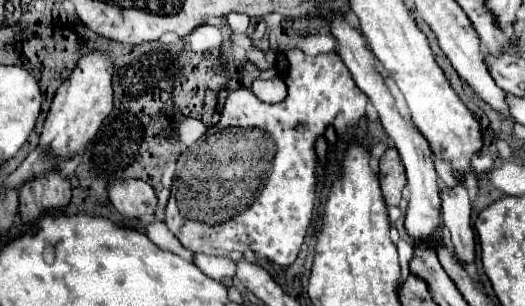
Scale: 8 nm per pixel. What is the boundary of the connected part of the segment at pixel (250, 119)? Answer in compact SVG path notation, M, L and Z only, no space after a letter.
M292 48L286 52L286 58L288 74L284 82L288 96L282 102L264 104L248 88L232 92L222 108L220 122L196 144L196 152L192 152L190 146L182 154L182 168L176 168L172 196L166 208L166 226L184 248L214 256L240 256L252 250L280 266L290 266L298 258L314 214L318 184L316 140L324 136L328 128L334 128L338 138L346 138L348 134L356 136L368 98L354 84L348 68L334 52L308 56Z

